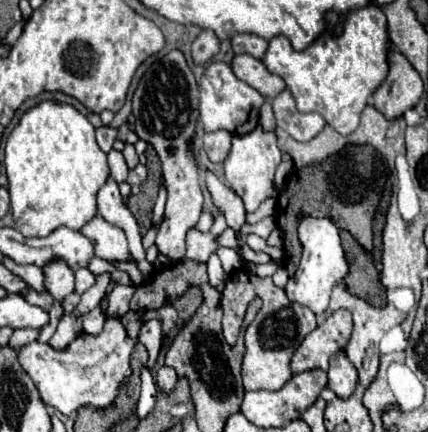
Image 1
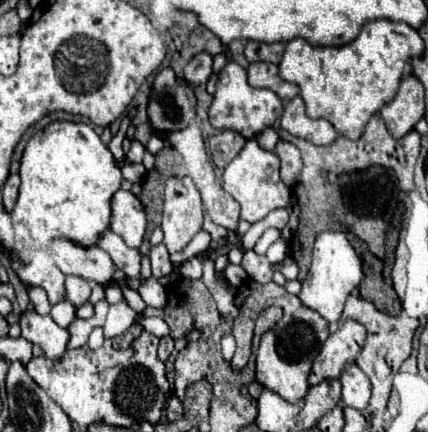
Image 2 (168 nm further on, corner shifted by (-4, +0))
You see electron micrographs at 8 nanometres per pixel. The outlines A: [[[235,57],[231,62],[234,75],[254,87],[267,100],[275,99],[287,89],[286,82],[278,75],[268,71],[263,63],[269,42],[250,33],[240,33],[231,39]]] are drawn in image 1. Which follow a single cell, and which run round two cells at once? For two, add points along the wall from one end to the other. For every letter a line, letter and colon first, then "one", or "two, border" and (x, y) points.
A: two, border (235, 55), (245, 53), (262, 60)

